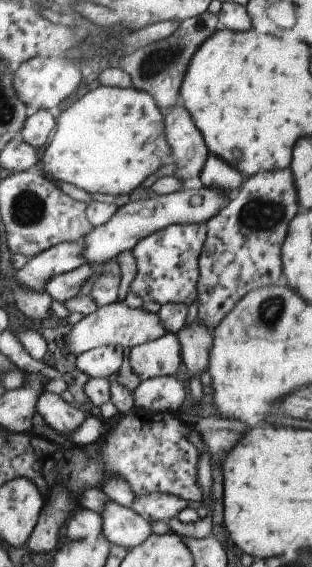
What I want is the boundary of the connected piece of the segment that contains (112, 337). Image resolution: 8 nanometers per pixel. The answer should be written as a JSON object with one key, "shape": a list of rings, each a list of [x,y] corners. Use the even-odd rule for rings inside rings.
{"shape":[[[116,300],[84,315],[76,324],[72,325],[69,335],[65,336],[65,339],[62,337],[62,341],[67,348],[66,351],[74,353],[76,356],[82,351],[106,345],[131,349],[136,345],[156,340],[166,332],[157,313],[145,311],[140,307],[132,308],[124,304],[124,301]]]}

